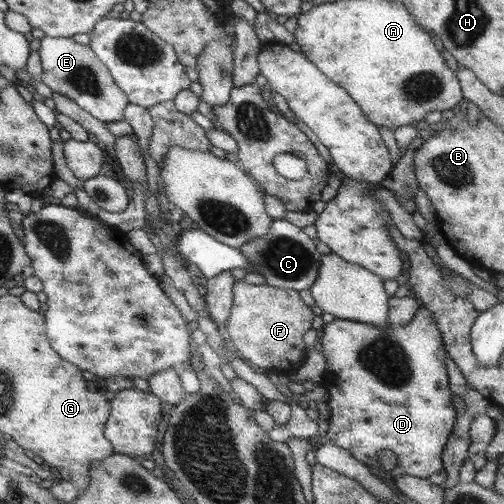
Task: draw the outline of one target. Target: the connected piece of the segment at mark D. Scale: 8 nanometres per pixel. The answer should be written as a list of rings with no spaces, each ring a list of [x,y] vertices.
[[[420,306],[406,326],[396,328],[390,323],[386,328],[376,328],[364,322],[335,318],[324,324],[322,329],[322,350],[324,356],[327,356],[326,362],[330,363],[321,382],[328,391],[327,404],[331,410],[327,440],[340,449],[350,451],[357,461],[364,463],[377,477],[384,477],[378,464],[378,452],[394,452],[399,462],[398,466],[388,473],[392,482],[404,473],[420,479],[428,479],[431,474],[444,473],[442,450],[452,434],[452,426],[455,426],[456,410],[452,406],[448,390],[444,338],[432,312]]]

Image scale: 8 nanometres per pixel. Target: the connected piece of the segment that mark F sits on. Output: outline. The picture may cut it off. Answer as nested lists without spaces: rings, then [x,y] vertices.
[[[238,281],[232,292],[234,293],[232,313],[225,327],[234,347],[252,366],[259,366],[267,372],[270,372],[270,368],[276,368],[275,372],[284,371],[291,374],[292,368],[298,368],[304,358],[302,336],[312,328],[312,318],[314,318],[314,312],[310,310],[310,306],[306,306],[300,300],[297,290],[272,287],[268,284],[253,285]]]

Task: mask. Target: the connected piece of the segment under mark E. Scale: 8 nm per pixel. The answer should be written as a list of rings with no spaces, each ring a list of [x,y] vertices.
[[[48,34],[41,42],[39,51],[45,68],[43,82],[48,87],[76,100],[82,108],[104,122],[120,122],[125,119],[126,108],[131,103],[130,97],[116,81],[110,67],[90,45],[81,45],[73,37],[54,38]]]

